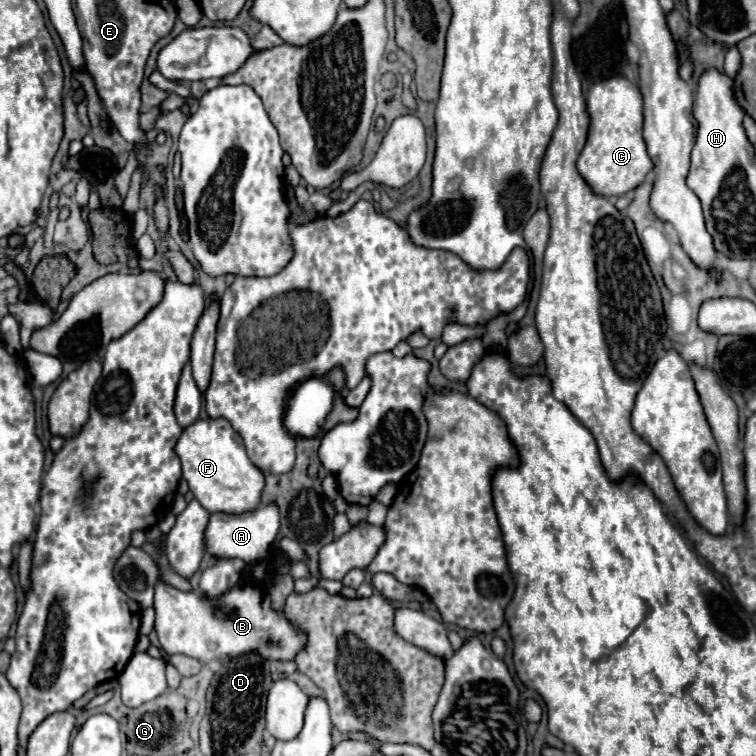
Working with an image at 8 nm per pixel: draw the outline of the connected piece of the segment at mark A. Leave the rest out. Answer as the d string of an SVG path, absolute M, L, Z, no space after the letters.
M260 505L254 511L246 511L240 515L230 513L214 513L210 517L210 523L206 527L206 547L214 557L238 557L246 565L264 561L270 553L270 547L278 535L280 529L280 513L276 511L276 505Z

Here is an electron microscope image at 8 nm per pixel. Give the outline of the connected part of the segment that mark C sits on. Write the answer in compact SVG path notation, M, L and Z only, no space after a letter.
M612 77L596 83L588 93L586 103L590 113L590 131L586 147L578 157L578 171L596 195L626 195L636 189L652 169L652 161L642 139L642 95L628 79Z

